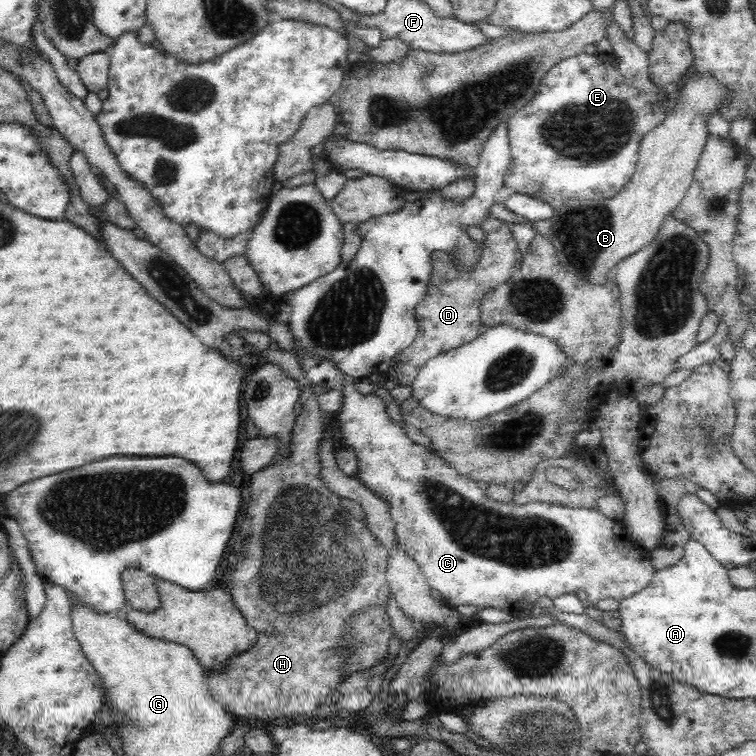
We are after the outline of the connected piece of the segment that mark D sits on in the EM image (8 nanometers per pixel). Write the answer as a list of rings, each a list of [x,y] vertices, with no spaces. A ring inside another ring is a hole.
[[[488,217],[485,221],[481,221],[479,227],[486,234],[486,242],[482,244],[482,258],[478,258],[477,264],[472,269],[460,269],[454,263],[452,253],[433,252],[433,273],[425,296],[415,310],[419,328],[417,336],[408,348],[395,356],[386,371],[382,371],[378,378],[373,378],[375,383],[409,386],[418,371],[433,356],[468,344],[480,335],[478,330],[483,324],[480,318],[481,301],[496,285],[510,280],[519,270],[522,253],[512,237],[509,223]]]

